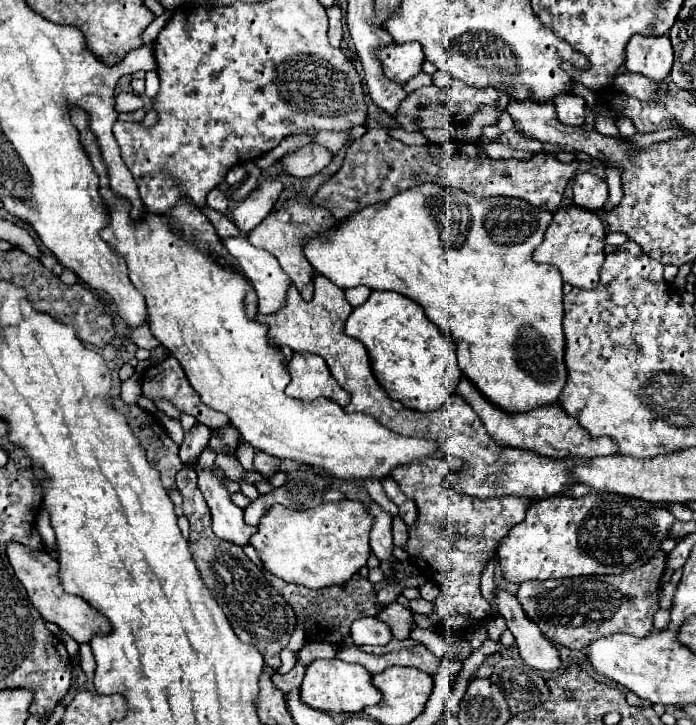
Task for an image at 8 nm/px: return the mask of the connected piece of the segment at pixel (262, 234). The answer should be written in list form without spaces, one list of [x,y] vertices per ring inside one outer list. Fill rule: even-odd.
[[[295,195],[293,199],[285,201],[281,205],[281,209],[273,209],[251,233],[249,233],[249,241],[253,241],[255,247],[261,247],[269,253],[273,253],[281,265],[281,269],[291,277],[293,285],[299,289],[299,293],[303,295],[305,301],[309,301],[313,297],[313,267],[309,265],[309,261],[303,255],[303,239],[309,233],[315,233],[317,229],[329,229],[329,225],[333,225],[335,219],[333,215],[319,207],[313,205],[313,201],[309,197],[303,195]],[[285,213],[289,213],[289,221],[285,223]]]

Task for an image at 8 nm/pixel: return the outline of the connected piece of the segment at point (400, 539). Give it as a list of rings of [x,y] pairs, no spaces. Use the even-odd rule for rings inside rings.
[[[395,517],[395,519],[393,519],[393,541],[395,541],[395,545],[397,545],[397,547],[405,547],[407,539],[409,539],[407,525],[403,523],[401,517]]]

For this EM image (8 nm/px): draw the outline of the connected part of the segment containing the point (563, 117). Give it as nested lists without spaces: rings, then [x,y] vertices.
[[[565,93],[565,97],[557,97],[557,101],[553,101],[553,103],[555,103],[557,117],[559,117],[561,123],[577,127],[585,121],[585,101],[583,101],[583,97]]]

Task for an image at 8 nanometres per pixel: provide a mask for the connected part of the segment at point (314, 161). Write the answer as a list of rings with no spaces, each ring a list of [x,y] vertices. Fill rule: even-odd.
[[[307,143],[305,147],[283,155],[281,167],[293,177],[311,177],[331,163],[333,155],[325,145]]]

